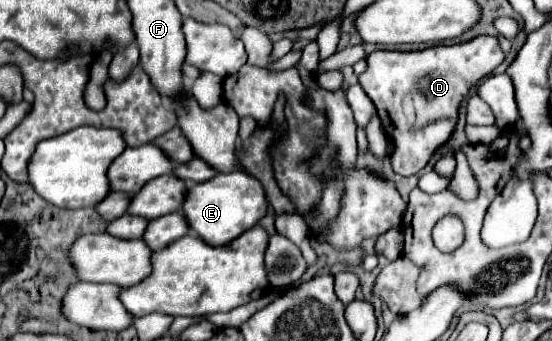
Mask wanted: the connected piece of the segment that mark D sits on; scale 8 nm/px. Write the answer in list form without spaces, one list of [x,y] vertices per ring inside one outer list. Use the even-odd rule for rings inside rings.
[[[477,35],[465,43],[437,45],[437,47],[427,47],[421,51],[409,51],[409,53],[405,53],[405,51],[373,51],[367,57],[369,67],[365,73],[359,75],[359,83],[365,89],[365,93],[369,95],[369,99],[375,103],[387,137],[391,137],[395,143],[395,149],[391,155],[395,173],[409,177],[427,165],[433,151],[439,145],[443,145],[449,139],[449,135],[453,133],[453,127],[457,123],[459,103],[465,101],[469,87],[475,85],[485,75],[489,75],[503,59],[505,59],[505,53],[501,51],[497,39],[491,35]]]

